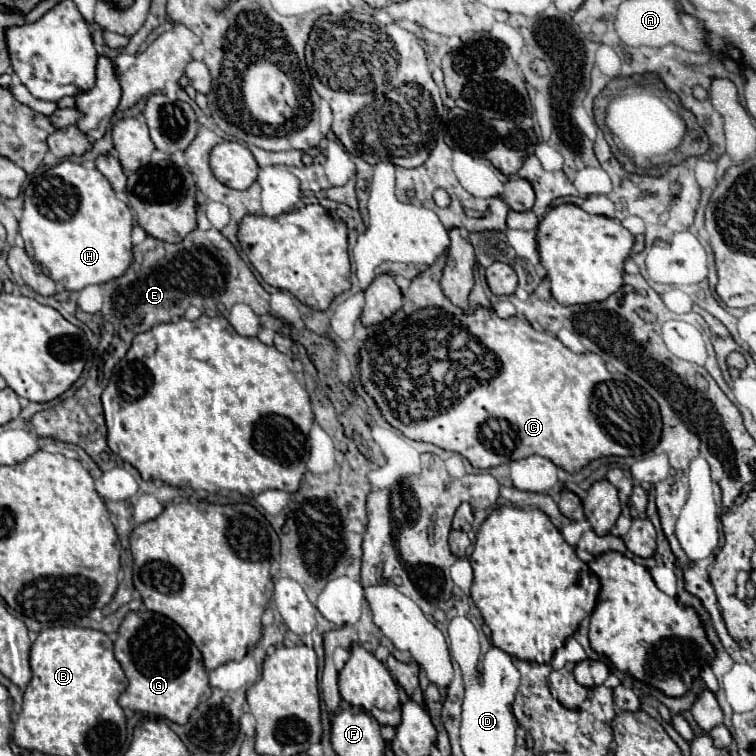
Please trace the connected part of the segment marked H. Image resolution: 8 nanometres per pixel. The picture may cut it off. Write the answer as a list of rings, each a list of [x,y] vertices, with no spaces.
[[[60,162],[58,166],[46,168],[28,180],[24,190],[20,236],[32,246],[34,260],[44,266],[56,284],[62,284],[66,290],[82,290],[90,284],[104,284],[116,276],[122,276],[132,264],[132,222],[132,210],[116,198],[116,192],[96,168],[88,170],[74,162]]]

